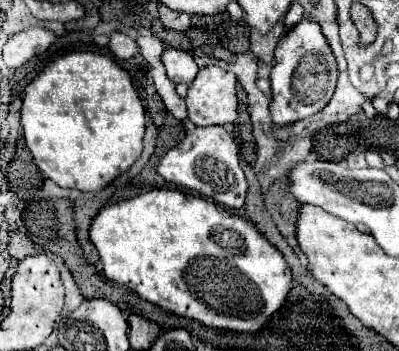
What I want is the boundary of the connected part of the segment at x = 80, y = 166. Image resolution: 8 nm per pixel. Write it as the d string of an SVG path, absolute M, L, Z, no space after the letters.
M70 52L28 82L22 102L24 140L36 166L62 188L96 192L142 154L146 112L126 70L94 52Z

